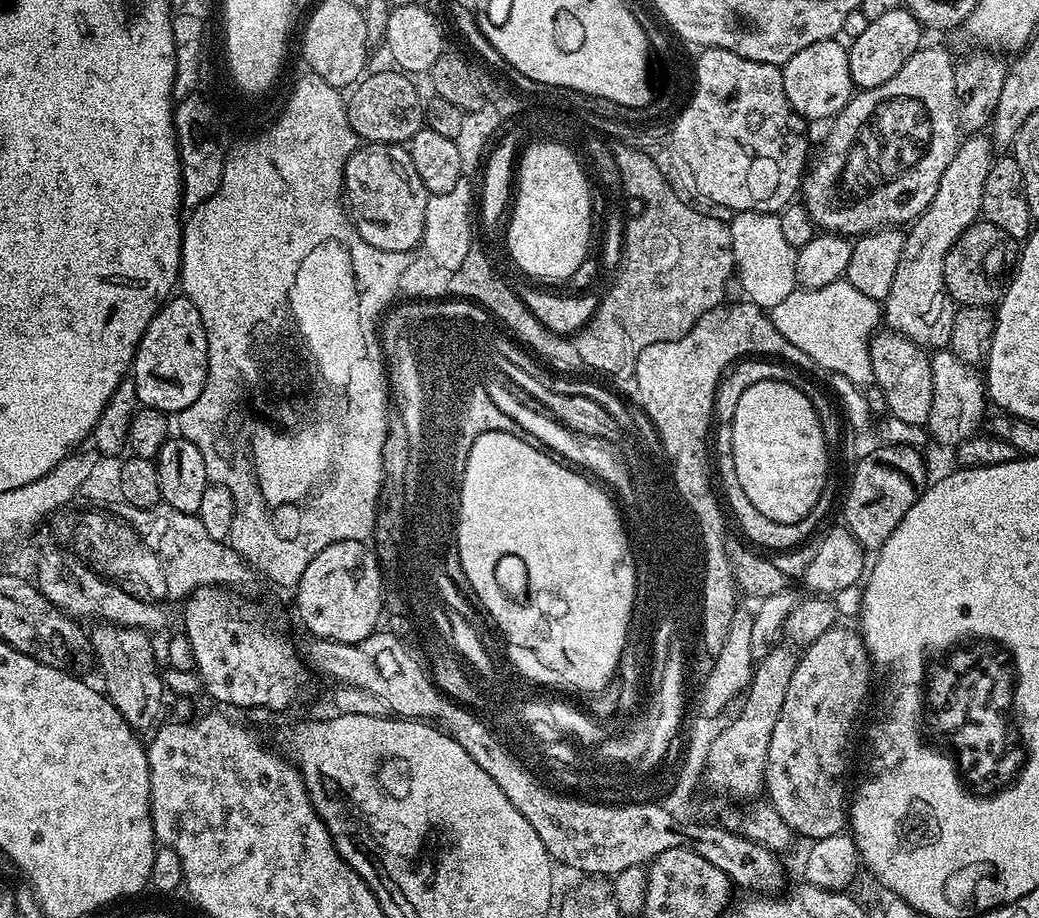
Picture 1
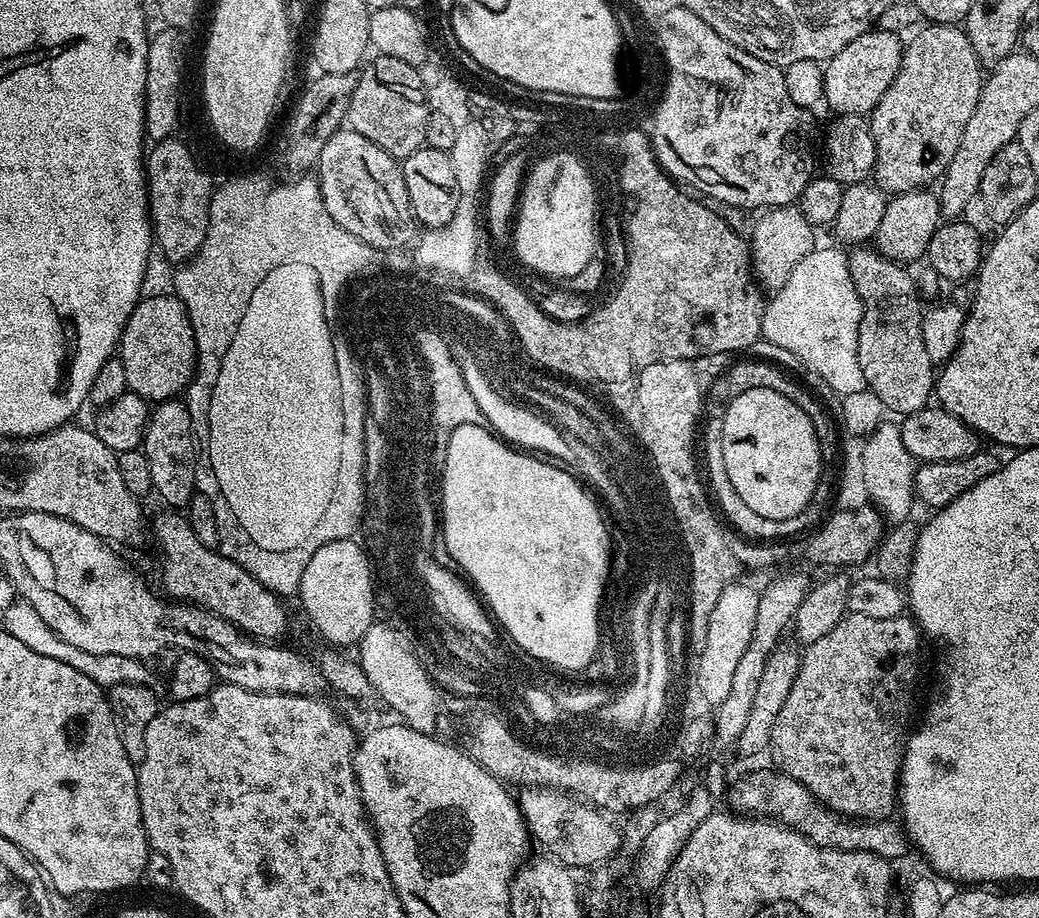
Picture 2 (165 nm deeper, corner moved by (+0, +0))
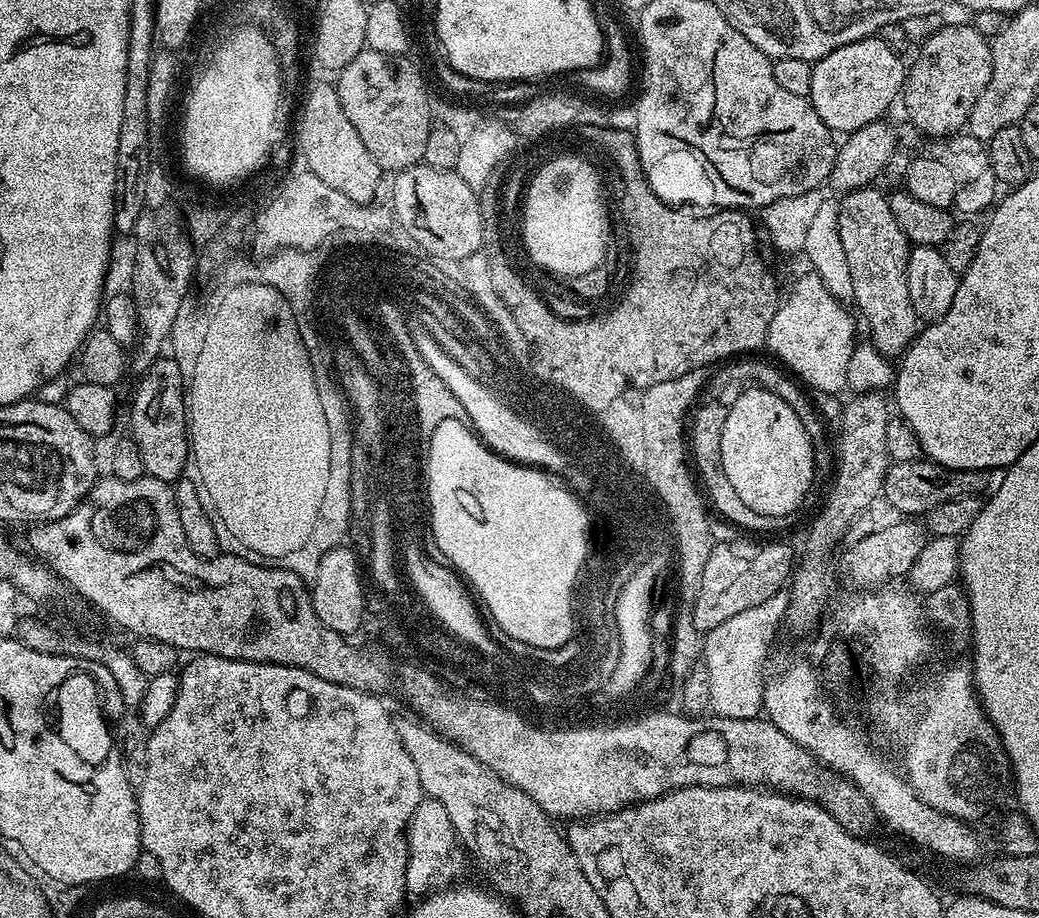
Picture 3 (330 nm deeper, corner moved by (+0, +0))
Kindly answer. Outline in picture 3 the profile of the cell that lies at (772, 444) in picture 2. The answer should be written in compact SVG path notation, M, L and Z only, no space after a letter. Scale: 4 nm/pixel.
M761 388L746 390L746 394L742 394L742 398L738 398L738 402L728 405L726 426L722 426L722 470L726 470L726 478L730 478L730 486L734 486L734 494L738 494L738 498L742 498L742 502L746 502L746 506L750 506L750 510L754 510L763 516L774 516L777 518L790 515L807 498L808 491L811 490L815 477L815 459L812 457L812 443L802 426L802 422L798 422L798 414L794 414L794 410L790 410L790 406L786 406L786 402L782 402L782 398L778 398L778 394L770 394Z

